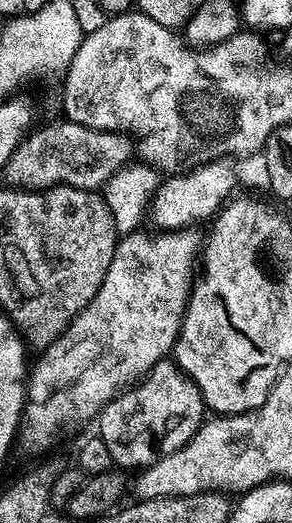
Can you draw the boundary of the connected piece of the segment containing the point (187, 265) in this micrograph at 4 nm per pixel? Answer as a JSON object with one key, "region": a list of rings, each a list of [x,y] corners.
{"region":[[[177,228],[177,229],[163,229],[161,232],[162,234],[142,234],[143,232],[135,232],[132,234],[127,234],[125,236],[119,237],[118,239],[118,247],[116,248],[116,252],[112,256],[112,264],[108,264],[108,272],[104,276],[104,284],[100,284],[100,292],[96,292],[96,296],[92,296],[92,300],[86,307],[80,311],[79,314],[75,316],[75,318],[72,320],[72,324],[68,327],[68,329],[63,332],[63,334],[57,338],[55,342],[49,346],[44,351],[41,351],[37,355],[38,358],[38,363],[35,364],[33,363],[32,369],[29,371],[28,374],[28,381],[25,383],[25,388],[26,388],[26,403],[22,405],[22,419],[19,420],[18,422],[18,433],[16,435],[16,442],[17,445],[20,447],[22,445],[22,450],[26,454],[42,454],[45,455],[47,452],[45,450],[50,450],[53,448],[54,445],[57,444],[58,442],[58,437],[61,436],[62,433],[65,432],[65,430],[74,430],[77,428],[77,426],[86,426],[95,421],[97,419],[98,414],[116,397],[116,395],[119,394],[119,392],[139,383],[142,381],[143,378],[145,378],[147,372],[149,372],[150,369],[153,368],[154,365],[156,365],[157,362],[163,361],[173,351],[174,345],[176,344],[176,340],[178,339],[178,333],[180,332],[180,328],[182,327],[182,317],[186,315],[186,306],[187,304],[190,303],[190,292],[191,289],[196,281],[196,263],[199,261],[200,258],[200,234],[198,238],[198,234],[196,231],[197,229],[194,228]]]}

